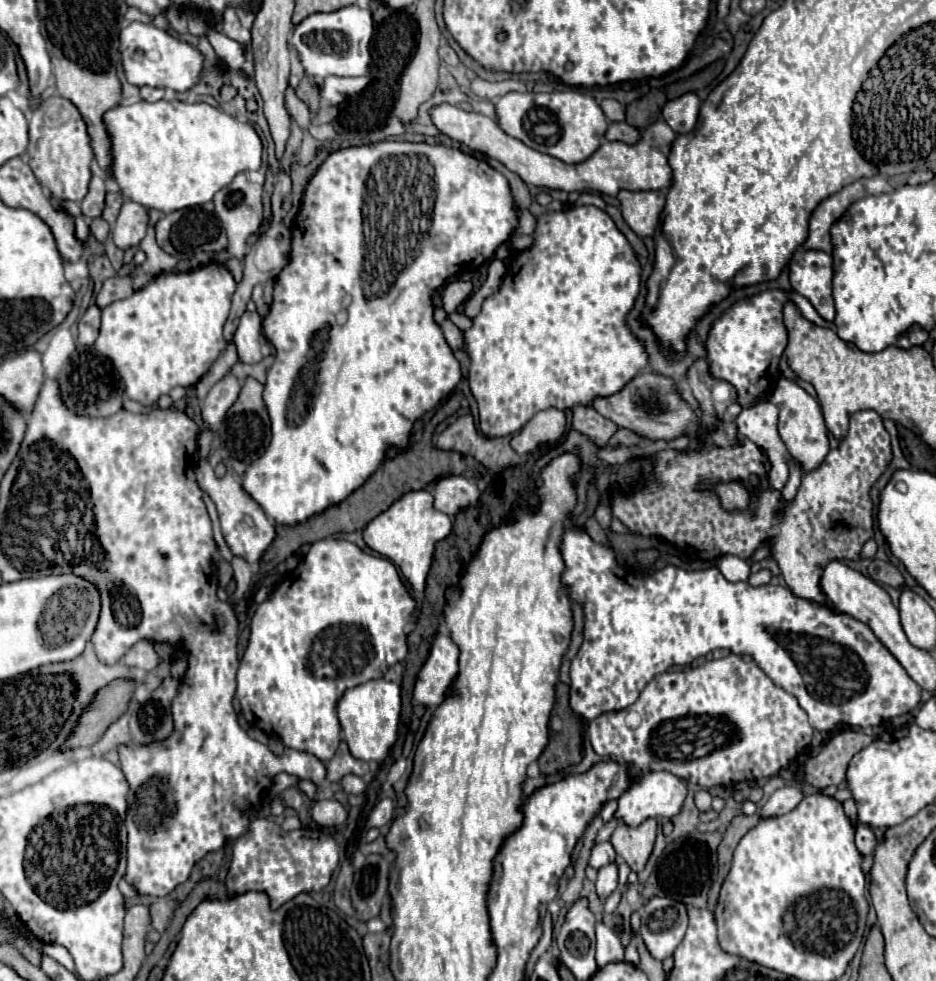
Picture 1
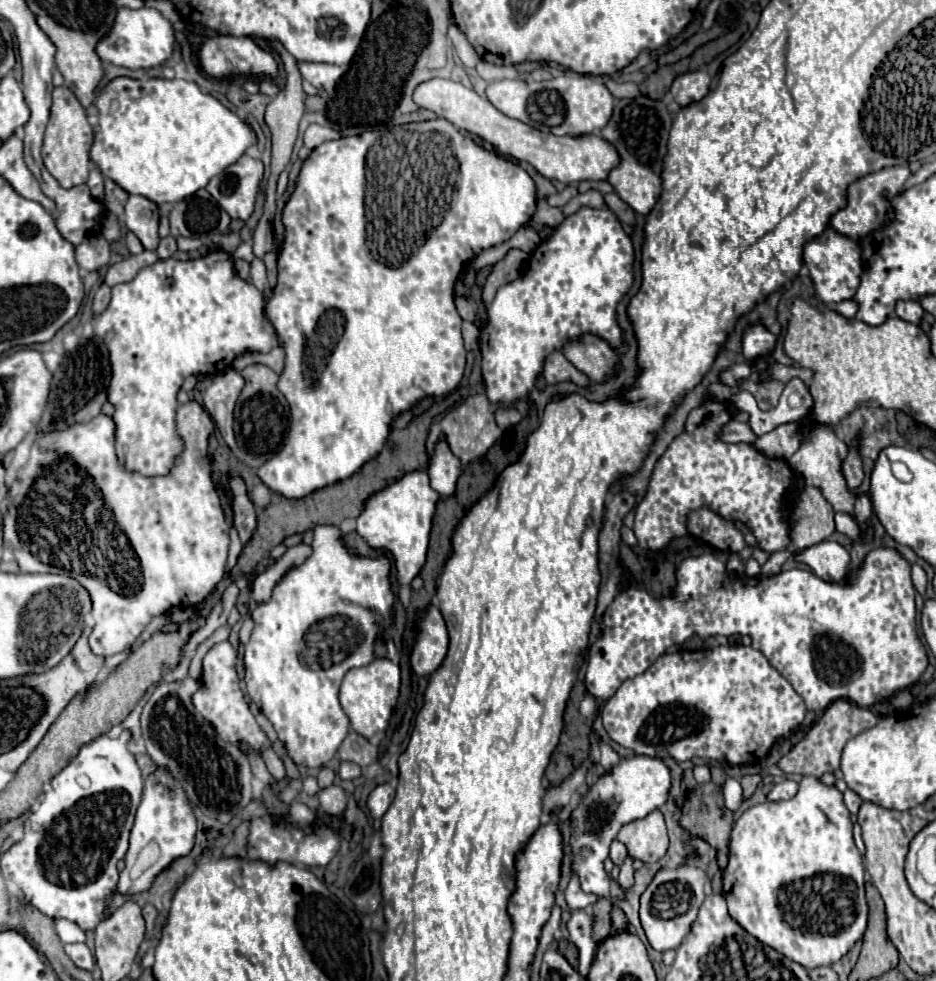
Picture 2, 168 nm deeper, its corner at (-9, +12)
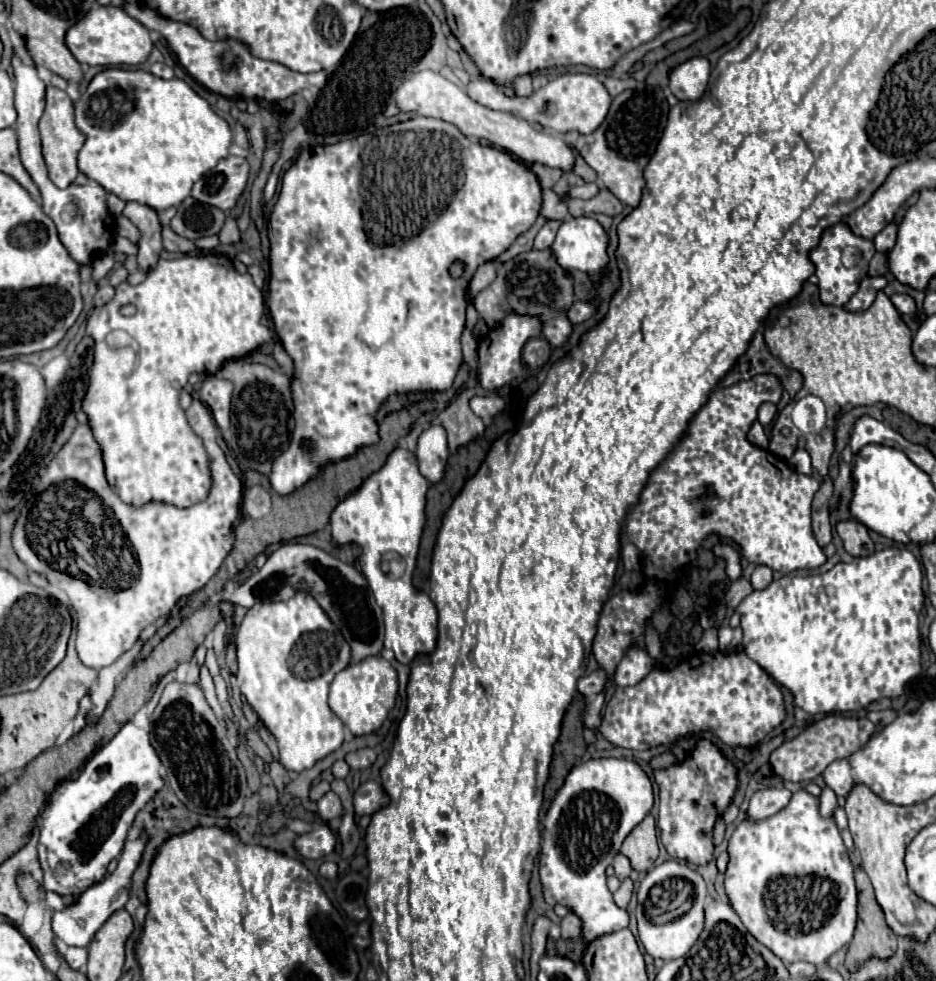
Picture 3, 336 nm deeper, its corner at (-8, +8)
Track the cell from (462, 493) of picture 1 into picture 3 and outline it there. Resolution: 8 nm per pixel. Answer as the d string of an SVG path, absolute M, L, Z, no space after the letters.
M431 426L417 440L419 472L433 484L439 482L447 464L447 434L443 426Z

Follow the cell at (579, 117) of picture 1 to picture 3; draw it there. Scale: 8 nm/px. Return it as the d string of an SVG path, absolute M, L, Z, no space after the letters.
M563 74L555 80L551 80L547 86L533 92L533 96L529 96L529 98L521 98L521 96L507 98L489 80L471 80L465 90L471 100L475 100L491 110L513 112L531 124L533 122L543 124L545 128L553 130L555 134L567 134L567 132L591 134L591 130L599 128L599 124L603 122L603 118L607 116L607 110L611 106L611 96L609 96L607 88L593 74Z

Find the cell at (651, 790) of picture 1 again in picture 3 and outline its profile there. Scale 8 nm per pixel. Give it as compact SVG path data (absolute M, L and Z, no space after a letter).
M593 758L573 766L565 784L551 802L551 808L543 820L539 876L545 902L555 906L563 904L581 918L581 938L591 942L603 934L611 934L627 928L629 914L613 902L613 896L605 882L605 870L617 856L627 834L649 814L653 806L653 786L639 764L625 758Z

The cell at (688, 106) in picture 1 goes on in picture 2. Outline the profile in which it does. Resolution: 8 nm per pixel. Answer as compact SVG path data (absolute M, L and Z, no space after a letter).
M698 70L698 72L690 72L690 74L682 74L674 80L670 92L674 96L674 100L680 106L688 106L692 102L700 102L706 94L708 94L708 86L710 86L710 76L706 70Z

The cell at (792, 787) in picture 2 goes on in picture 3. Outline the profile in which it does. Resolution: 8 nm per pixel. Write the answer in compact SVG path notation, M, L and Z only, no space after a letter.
M765 788L765 790L757 790L751 796L749 808L747 808L747 820L751 822L759 822L763 818L769 818L773 814L777 814L781 808L785 808L791 800L791 792L787 788Z

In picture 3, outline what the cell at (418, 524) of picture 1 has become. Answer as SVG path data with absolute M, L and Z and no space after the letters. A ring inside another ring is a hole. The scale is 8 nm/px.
M401 446L393 448L385 464L373 472L355 492L341 500L331 516L333 546L357 544L359 558L353 566L367 578L385 620L385 648L393 650L401 664L409 664L417 654L429 654L437 640L437 610L425 592L413 586L413 570L419 550L419 540L425 524L425 494L429 482L419 474L417 458ZM395 552L401 562L401 572L387 570L385 556Z

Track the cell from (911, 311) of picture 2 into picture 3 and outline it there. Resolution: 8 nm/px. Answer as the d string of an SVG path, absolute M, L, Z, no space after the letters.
M893 294L893 296L891 296L891 302L895 304L895 308L897 308L901 314L913 314L913 312L917 310L915 300L913 300L909 294Z

